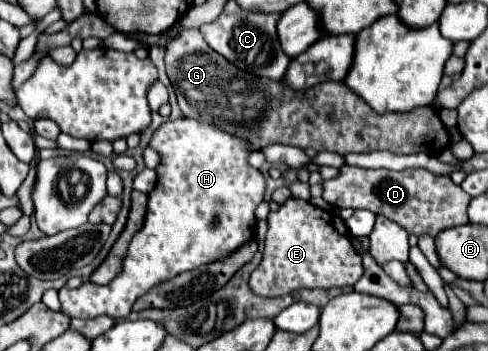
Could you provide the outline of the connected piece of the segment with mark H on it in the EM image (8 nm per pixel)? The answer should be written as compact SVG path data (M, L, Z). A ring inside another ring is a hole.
M182 117L162 123L154 131L150 147L158 151L160 163L156 167L156 185L148 193L144 225L134 233L128 245L122 271L108 285L82 283L78 289L60 289L62 313L70 319L108 315L114 321L122 321L130 315L134 301L152 287L184 271L226 259L254 237L254 213L264 201L266 177L248 163L252 151L248 139ZM214 219L218 219L220 225L212 227Z

